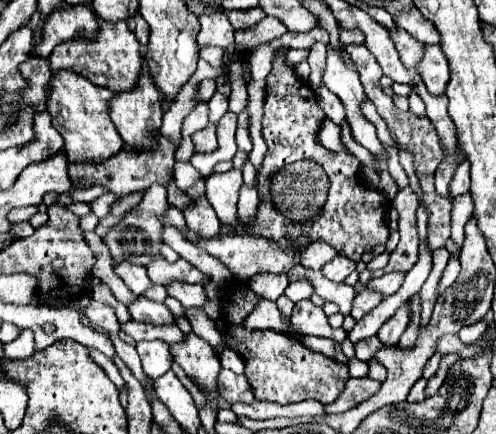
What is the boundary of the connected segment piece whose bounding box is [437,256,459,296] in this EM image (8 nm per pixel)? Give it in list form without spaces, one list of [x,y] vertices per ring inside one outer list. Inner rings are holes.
[[[451,256],[451,260],[449,260],[449,264],[447,264],[447,268],[445,268],[443,276],[441,276],[441,280],[439,280],[437,296],[441,296],[441,294],[443,294],[443,292],[453,284],[453,282],[455,282],[457,274],[459,274],[459,262],[457,262],[457,258],[453,258],[453,256]]]

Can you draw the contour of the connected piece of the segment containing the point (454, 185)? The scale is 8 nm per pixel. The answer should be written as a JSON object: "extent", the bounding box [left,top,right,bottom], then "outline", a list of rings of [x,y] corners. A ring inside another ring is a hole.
{"extent":[449,160,469,200],"outline":[[[467,160],[455,170],[455,176],[453,176],[453,180],[451,180],[451,184],[449,184],[449,198],[453,200],[453,198],[457,198],[457,196],[461,196],[461,194],[465,194],[465,192],[469,192],[469,174],[467,174]]]}

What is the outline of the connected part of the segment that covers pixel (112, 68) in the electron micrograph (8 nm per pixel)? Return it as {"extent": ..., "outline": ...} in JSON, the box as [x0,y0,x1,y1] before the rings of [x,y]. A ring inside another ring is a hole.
{"extent":[49,20,143,92],"outline":[[[99,20],[99,32],[93,40],[75,38],[63,42],[55,46],[55,50],[49,56],[51,70],[75,70],[77,74],[87,76],[87,80],[91,80],[93,84],[105,86],[113,92],[131,90],[135,86],[135,80],[141,74],[141,62],[143,62],[141,46],[123,20],[121,22]]]}

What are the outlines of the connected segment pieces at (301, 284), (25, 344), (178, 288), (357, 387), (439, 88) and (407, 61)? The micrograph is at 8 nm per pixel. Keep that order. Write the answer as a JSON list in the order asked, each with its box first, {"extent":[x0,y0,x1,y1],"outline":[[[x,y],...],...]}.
[{"extent":[285,280,315,302],"outline":[[[295,280],[285,290],[285,296],[289,300],[293,300],[293,302],[299,302],[303,298],[311,298],[313,294],[315,294],[315,290],[313,290],[313,286],[307,280]]]},{"extent":[5,330,35,360],"outline":[[[23,330],[19,338],[15,338],[11,344],[5,346],[5,356],[9,360],[23,360],[29,358],[35,352],[35,344],[33,344],[33,334],[31,330]]]},{"extent":[165,282,207,308],"outline":[[[171,282],[165,286],[167,294],[177,298],[185,308],[203,306],[207,302],[207,296],[203,292],[201,284],[185,284],[185,282]]]},{"extent":[325,378,379,414],"outline":[[[351,378],[347,380],[341,396],[331,402],[331,404],[325,404],[325,412],[327,414],[337,414],[337,412],[345,412],[345,410],[351,410],[355,408],[359,402],[367,400],[371,394],[375,394],[379,390],[379,382],[371,380],[371,378]]]},{"extent":[417,44,447,94],"outline":[[[427,44],[425,54],[417,64],[417,70],[431,94],[445,94],[447,88],[447,60],[437,44]]]},{"extent":[391,26,423,68],"outline":[[[395,26],[391,32],[391,40],[395,42],[397,50],[399,50],[399,56],[401,56],[401,62],[407,66],[407,68],[415,68],[415,62],[419,60],[419,54],[423,54],[423,44],[417,42],[409,32],[405,32],[403,28]]]}]

